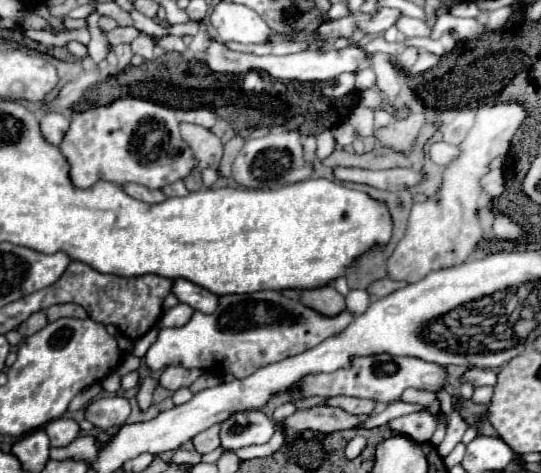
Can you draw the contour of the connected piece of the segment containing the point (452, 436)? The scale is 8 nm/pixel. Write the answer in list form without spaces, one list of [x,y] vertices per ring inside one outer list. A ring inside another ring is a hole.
[[[453,411],[451,415],[449,415],[449,427],[447,427],[447,435],[445,435],[445,439],[441,441],[441,445],[437,447],[437,453],[441,455],[441,457],[447,457],[449,453],[451,453],[451,449],[461,441],[461,437],[463,437],[463,433],[465,433],[465,419],[457,413],[457,411]]]

